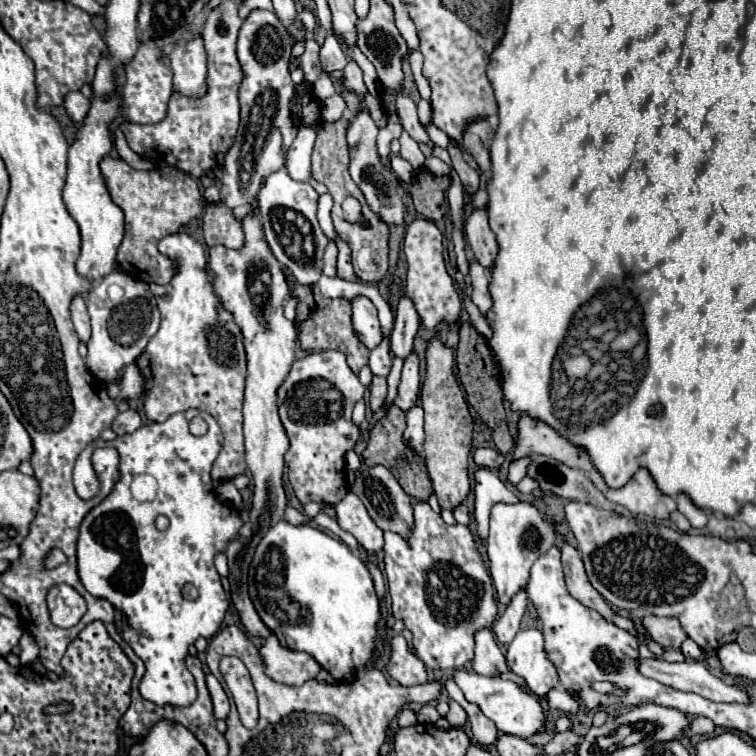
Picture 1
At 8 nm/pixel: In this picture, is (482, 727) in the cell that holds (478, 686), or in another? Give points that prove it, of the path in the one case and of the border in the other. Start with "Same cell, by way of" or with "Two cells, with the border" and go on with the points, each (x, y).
Two cells, with the border (467, 702), (476, 704), (479, 710), (495, 724), (499, 732)

